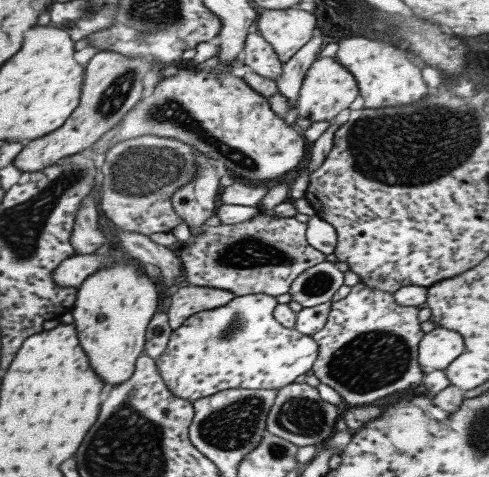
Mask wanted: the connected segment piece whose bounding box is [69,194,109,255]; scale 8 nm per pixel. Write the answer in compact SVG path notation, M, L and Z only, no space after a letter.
M91 194L79 201L69 243L73 247L73 255L91 254L99 246L109 244L97 226L97 210Z

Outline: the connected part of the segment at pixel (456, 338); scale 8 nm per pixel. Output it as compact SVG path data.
M437 326L423 334L418 344L416 362L427 370L443 371L463 350L463 338L457 332Z

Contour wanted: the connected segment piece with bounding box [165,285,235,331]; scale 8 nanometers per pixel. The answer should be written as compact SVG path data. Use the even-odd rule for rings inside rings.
M193 285L179 287L171 294L167 302L165 315L171 331L175 331L182 322L197 312L219 308L229 303L235 294L221 288L207 288Z

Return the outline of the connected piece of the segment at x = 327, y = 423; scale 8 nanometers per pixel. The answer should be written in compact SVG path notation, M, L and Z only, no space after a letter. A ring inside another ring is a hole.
M291 383L278 388L273 404L266 416L267 434L283 438L300 446L322 445L335 432L337 414L341 409L323 401L317 389L306 383Z

